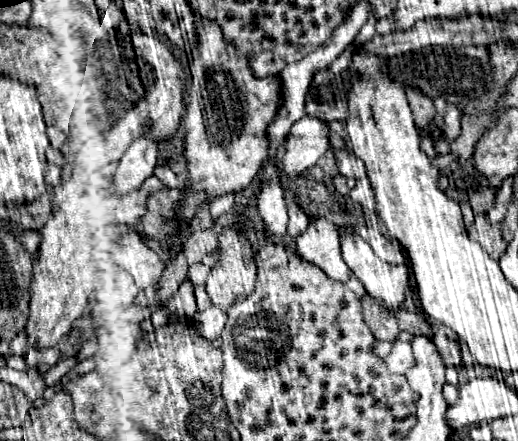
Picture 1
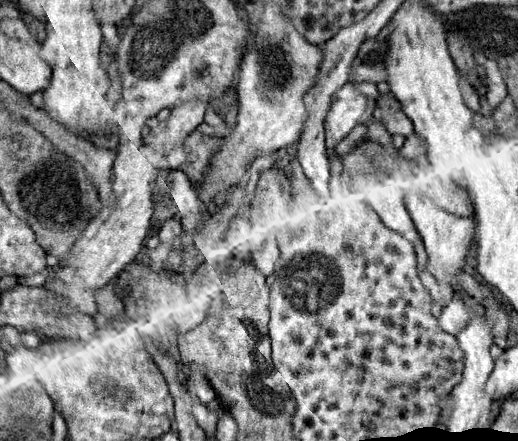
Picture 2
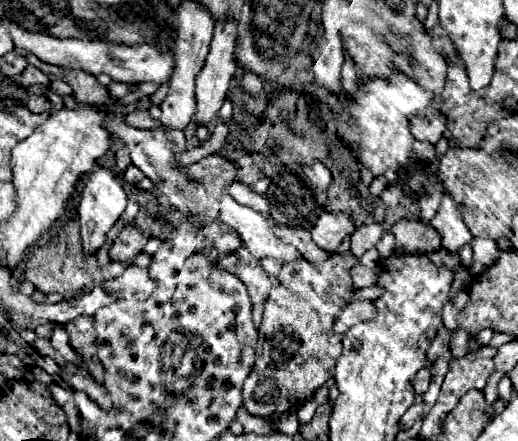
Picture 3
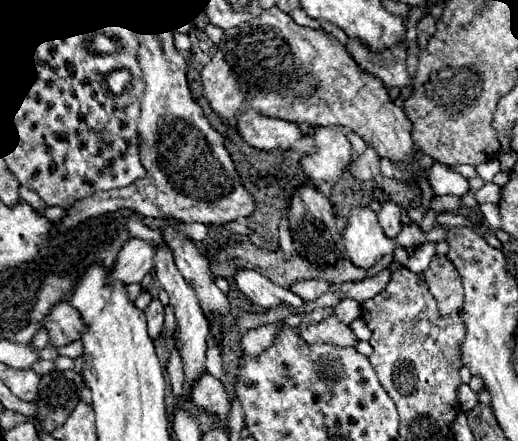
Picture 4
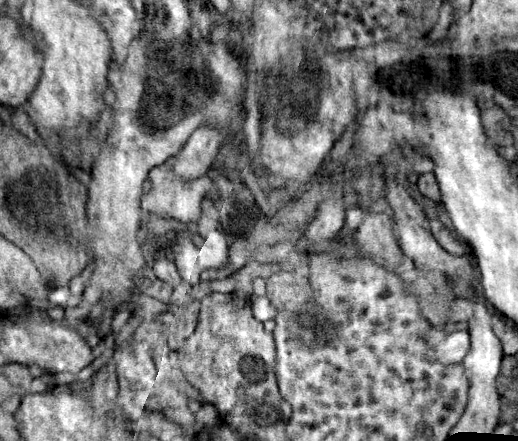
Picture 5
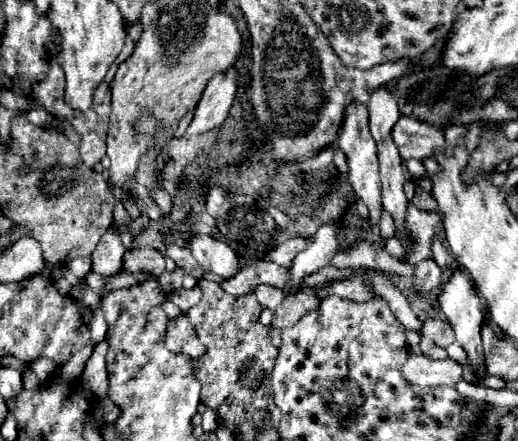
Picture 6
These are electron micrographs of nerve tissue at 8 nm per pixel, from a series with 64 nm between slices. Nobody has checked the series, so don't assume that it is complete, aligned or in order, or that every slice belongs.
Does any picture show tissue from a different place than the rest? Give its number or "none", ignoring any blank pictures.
none

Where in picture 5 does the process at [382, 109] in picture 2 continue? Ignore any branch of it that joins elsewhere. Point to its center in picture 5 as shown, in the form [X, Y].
[424, 165]

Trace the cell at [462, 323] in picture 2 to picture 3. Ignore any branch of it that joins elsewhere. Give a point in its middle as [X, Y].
[133, 283]

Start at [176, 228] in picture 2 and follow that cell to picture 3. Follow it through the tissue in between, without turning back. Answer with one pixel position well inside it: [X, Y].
[366, 236]

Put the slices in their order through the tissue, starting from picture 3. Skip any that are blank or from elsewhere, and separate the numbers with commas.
3, 6, 4, 5, 1, 2

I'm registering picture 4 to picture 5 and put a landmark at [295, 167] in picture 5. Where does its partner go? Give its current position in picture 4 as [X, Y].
[238, 217]

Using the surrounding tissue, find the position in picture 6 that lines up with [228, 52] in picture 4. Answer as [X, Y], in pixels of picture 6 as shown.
[203, 17]

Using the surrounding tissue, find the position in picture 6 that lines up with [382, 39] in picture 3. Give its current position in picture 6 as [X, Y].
[173, 66]

